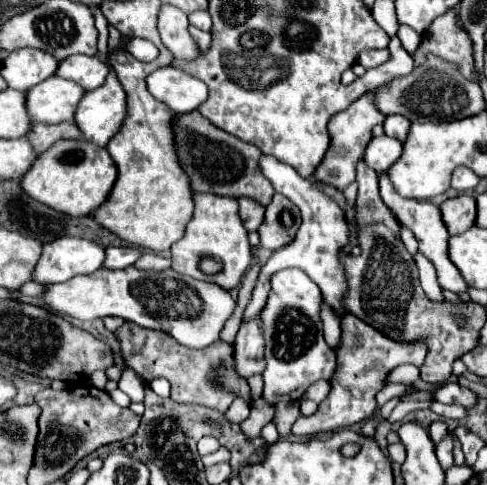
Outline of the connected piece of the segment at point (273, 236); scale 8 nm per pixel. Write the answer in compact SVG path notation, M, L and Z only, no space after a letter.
M275 193L273 195L273 201L265 207L265 219L259 227L259 239L261 239L261 247L265 249L279 249L279 247L285 247L287 243L293 241L293 231L295 227L285 227L281 223L281 211L283 209L289 209L295 223L299 221L299 211L297 211L297 205L291 203L285 195L279 195Z

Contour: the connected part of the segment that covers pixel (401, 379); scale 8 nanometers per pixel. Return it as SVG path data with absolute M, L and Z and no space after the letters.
M401 365L389 375L389 383L415 383L419 379L419 367L415 365Z

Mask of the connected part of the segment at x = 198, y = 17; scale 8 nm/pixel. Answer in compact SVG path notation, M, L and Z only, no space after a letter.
M207 9L193 11L193 13L189 13L189 23L203 29L203 31L209 31L211 29L211 15L209 15Z

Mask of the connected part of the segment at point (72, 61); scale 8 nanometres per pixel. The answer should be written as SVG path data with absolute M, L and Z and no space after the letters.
M73 55L59 63L55 75L75 81L85 91L93 91L103 85L107 77L107 65L99 57L87 57L87 55Z

